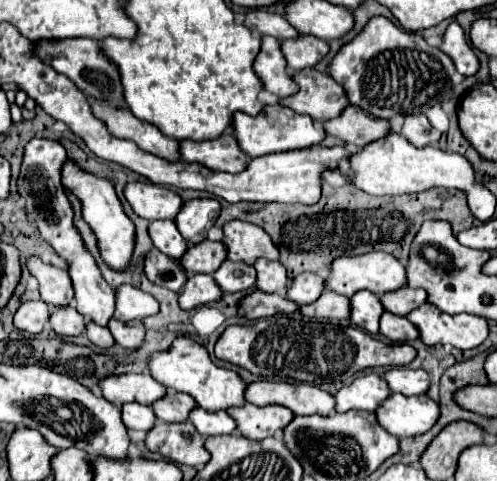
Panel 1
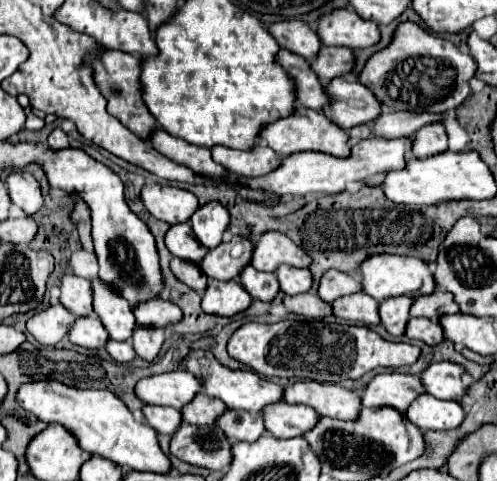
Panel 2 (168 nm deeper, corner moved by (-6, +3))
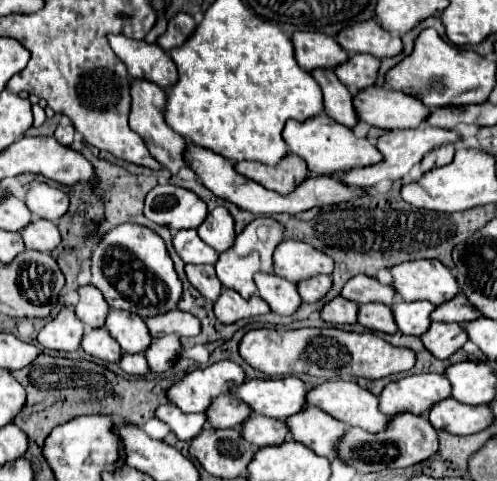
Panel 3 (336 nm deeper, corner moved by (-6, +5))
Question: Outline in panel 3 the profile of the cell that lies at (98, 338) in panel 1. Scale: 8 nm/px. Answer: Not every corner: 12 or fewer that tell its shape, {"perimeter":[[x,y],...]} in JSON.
{"perimeter":[[122,353],[120,369],[130,375],[146,375],[142,353]]}

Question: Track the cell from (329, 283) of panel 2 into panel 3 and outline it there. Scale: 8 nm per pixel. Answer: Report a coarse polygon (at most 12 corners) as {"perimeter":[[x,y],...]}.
{"perimeter":[[368,275],[352,277],[340,297],[354,303],[394,301],[390,285]]}

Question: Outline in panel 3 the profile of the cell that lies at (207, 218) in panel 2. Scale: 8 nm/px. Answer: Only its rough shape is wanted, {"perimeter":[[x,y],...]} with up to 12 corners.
{"perimeter":[[224,205],[214,207],[198,235],[218,253],[232,247],[234,219]]}

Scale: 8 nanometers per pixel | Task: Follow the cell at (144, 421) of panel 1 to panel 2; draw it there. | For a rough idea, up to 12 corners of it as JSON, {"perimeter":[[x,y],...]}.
{"perimeter":[[146,405],[148,425],[172,435],[182,425],[180,409]]}

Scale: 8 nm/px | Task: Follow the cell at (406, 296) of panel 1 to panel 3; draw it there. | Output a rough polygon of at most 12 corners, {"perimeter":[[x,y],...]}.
{"perimeter":[[460,293],[432,311],[432,321],[466,323],[480,313]]}

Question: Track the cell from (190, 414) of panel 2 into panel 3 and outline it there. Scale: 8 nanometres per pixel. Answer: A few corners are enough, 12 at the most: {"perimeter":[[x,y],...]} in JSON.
{"perimeter":[[232,397],[212,399],[206,419],[210,427],[240,427],[250,407]]}

